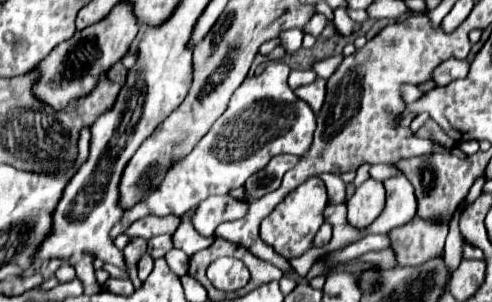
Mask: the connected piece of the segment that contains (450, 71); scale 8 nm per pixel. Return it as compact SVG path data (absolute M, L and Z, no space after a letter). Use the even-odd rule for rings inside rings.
M446 60L442 62L442 66L438 66L438 70L434 70L434 82L438 86L446 86L452 80L466 78L468 70L470 70L468 60Z

